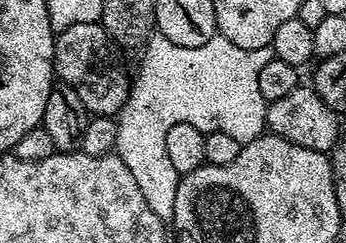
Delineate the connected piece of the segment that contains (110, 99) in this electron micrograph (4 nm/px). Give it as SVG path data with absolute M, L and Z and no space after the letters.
M99 22L79 23L68 27L63 33L57 34L54 39L54 72L57 80L63 85L72 87L76 95L80 95L80 103L84 103L87 113L96 117L117 118L127 99L130 98L131 74L126 74L122 61L118 58L119 50L116 44L106 33L105 27Z

